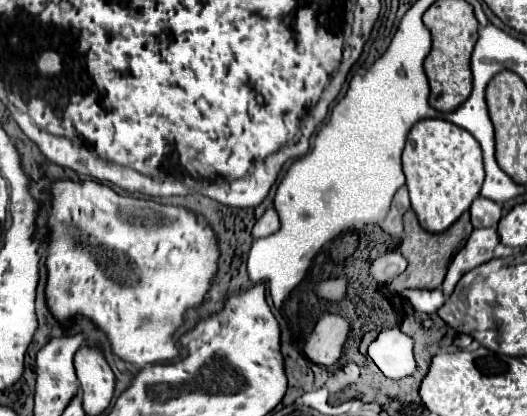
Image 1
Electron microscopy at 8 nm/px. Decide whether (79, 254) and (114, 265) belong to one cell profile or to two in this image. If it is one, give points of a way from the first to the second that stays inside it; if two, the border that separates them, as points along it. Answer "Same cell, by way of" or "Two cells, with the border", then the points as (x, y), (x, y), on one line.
Same cell, by way of (96, 250)

